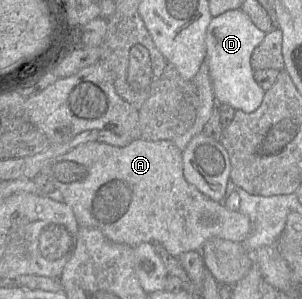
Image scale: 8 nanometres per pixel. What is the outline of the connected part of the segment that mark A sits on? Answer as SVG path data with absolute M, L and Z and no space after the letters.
M139 138L124 147L87 142L48 161L40 172L61 192L63 202L73 210L79 227L98 229L114 243L135 247L143 242L157 242L178 258L189 251L201 251L212 238L242 243L251 230L246 215L209 199L186 181L182 151L171 140L147 141Z

